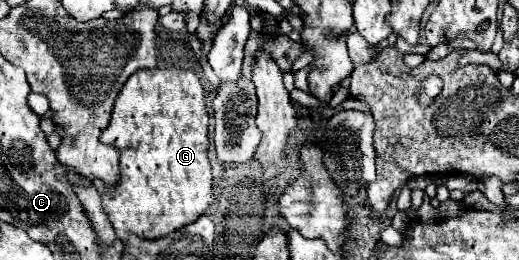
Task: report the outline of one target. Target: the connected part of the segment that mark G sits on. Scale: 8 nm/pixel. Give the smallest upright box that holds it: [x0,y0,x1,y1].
[93,67,213,241]

